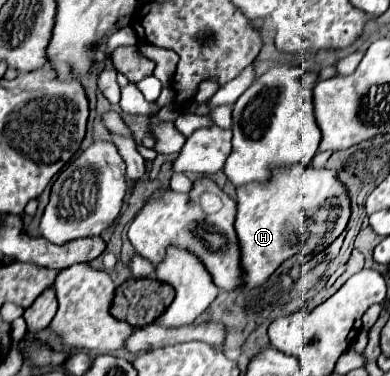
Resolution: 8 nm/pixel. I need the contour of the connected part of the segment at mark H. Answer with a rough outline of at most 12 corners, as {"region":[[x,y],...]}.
{"region":[[334,169],[236,189],[244,287],[348,225]]}

